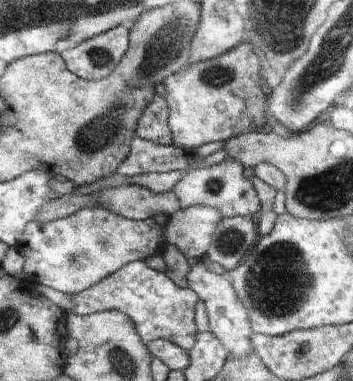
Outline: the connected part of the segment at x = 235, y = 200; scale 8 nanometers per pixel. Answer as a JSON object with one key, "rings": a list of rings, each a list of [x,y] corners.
{"rings":[[[228,158],[218,164],[203,167],[188,167],[188,173],[182,177],[173,187],[172,193],[180,201],[181,209],[190,206],[208,206],[215,207],[221,211],[224,218],[231,217],[250,217],[255,219],[259,213],[261,203],[258,203],[256,191],[252,183],[244,177],[244,169],[236,159]]]}

